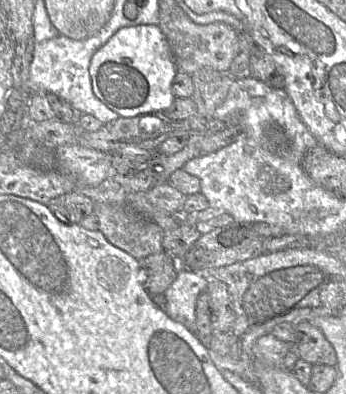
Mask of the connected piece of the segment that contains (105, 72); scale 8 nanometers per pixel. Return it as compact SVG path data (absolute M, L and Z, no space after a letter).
M158 25L119 29L93 55L89 74L95 96L120 117L166 111L175 100L172 81L177 73L168 42Z

